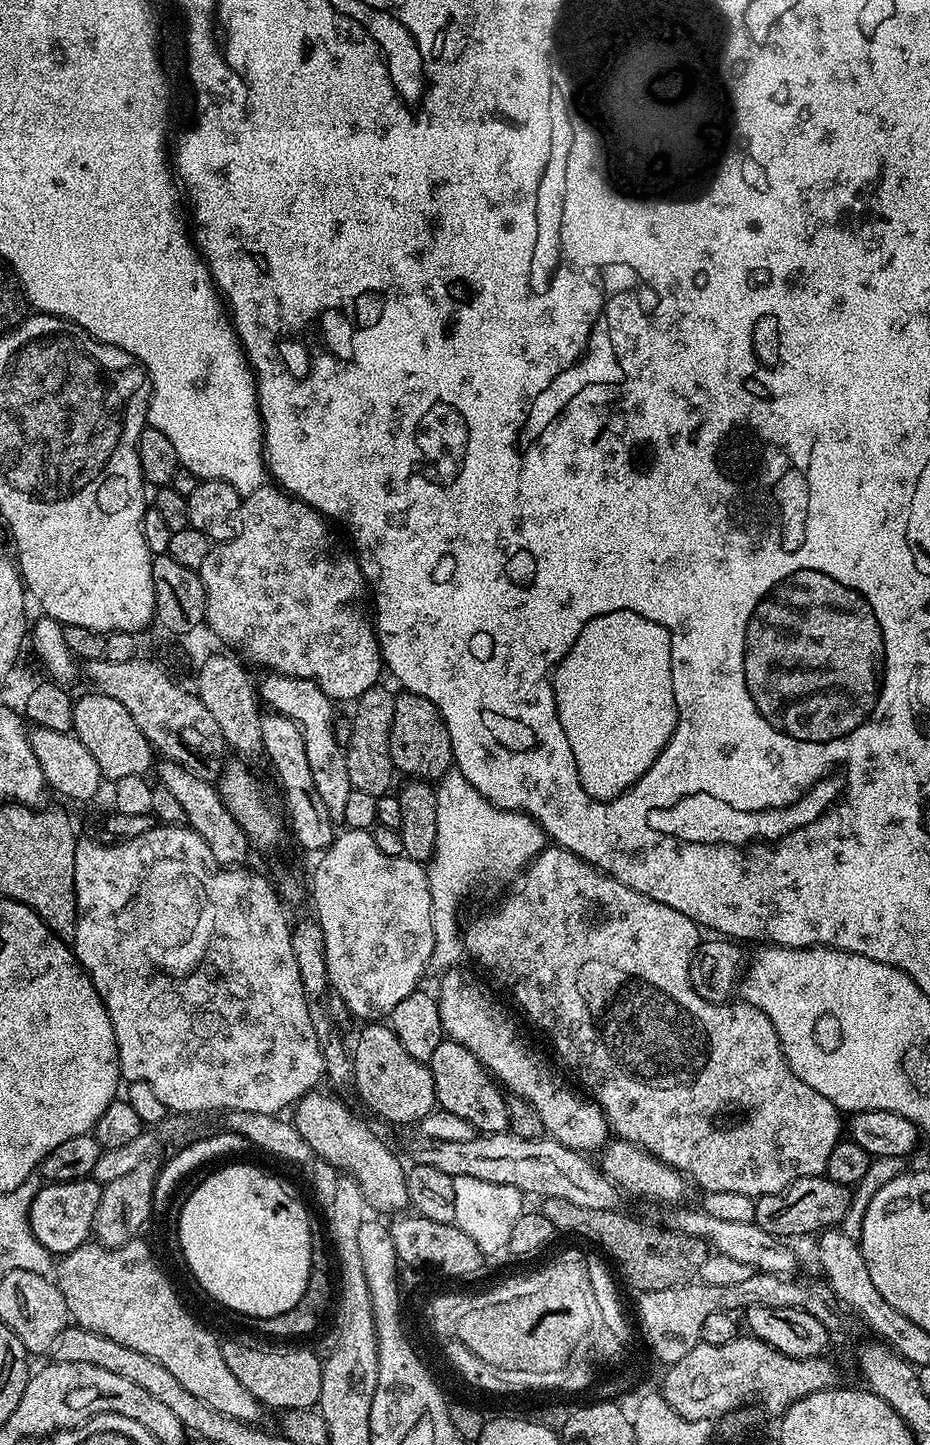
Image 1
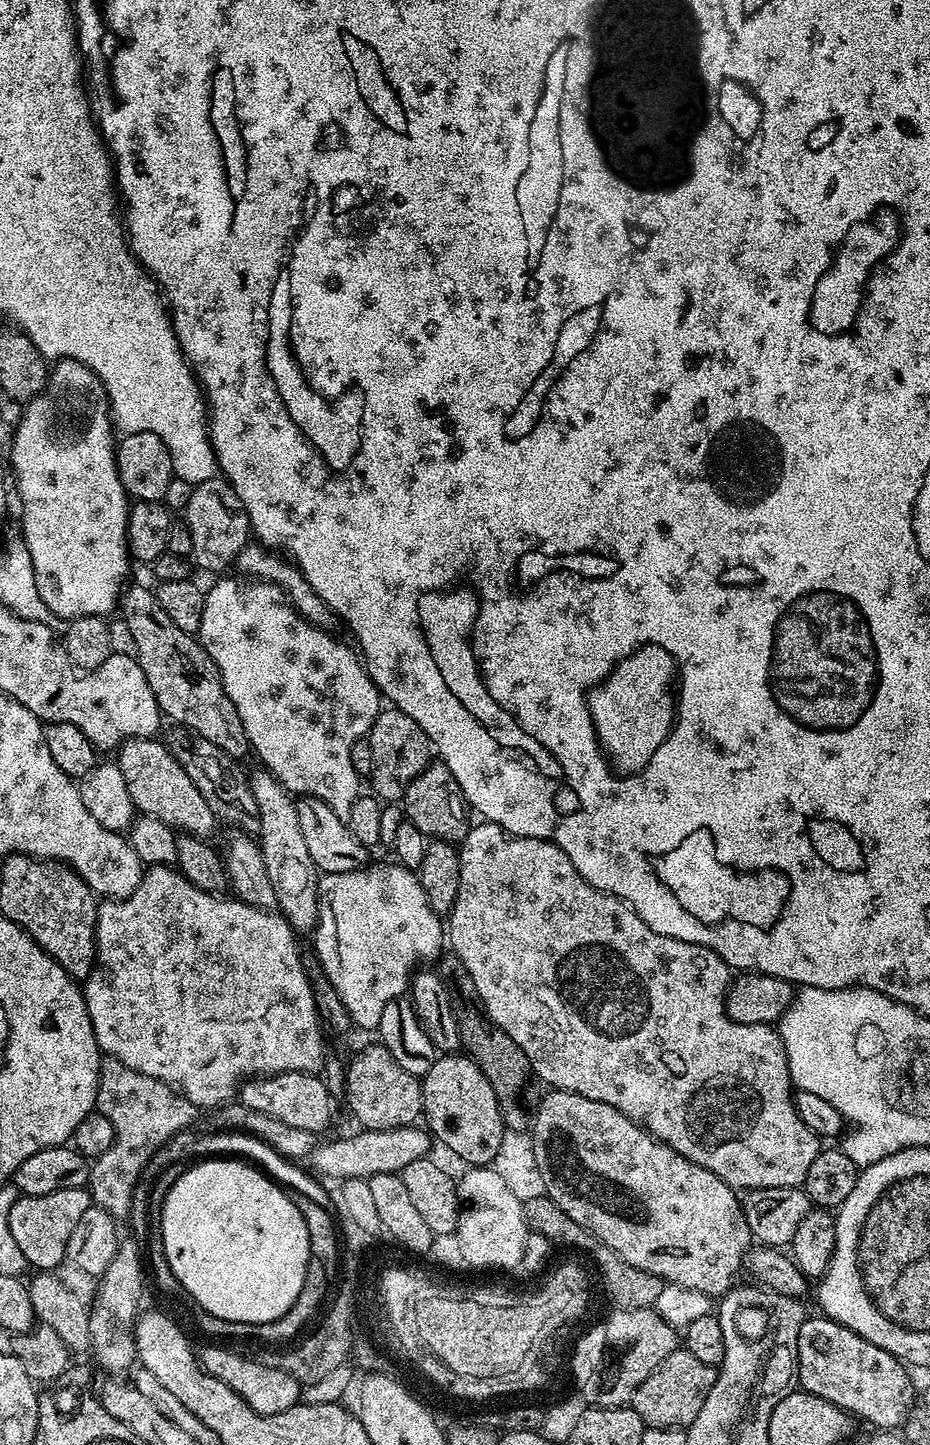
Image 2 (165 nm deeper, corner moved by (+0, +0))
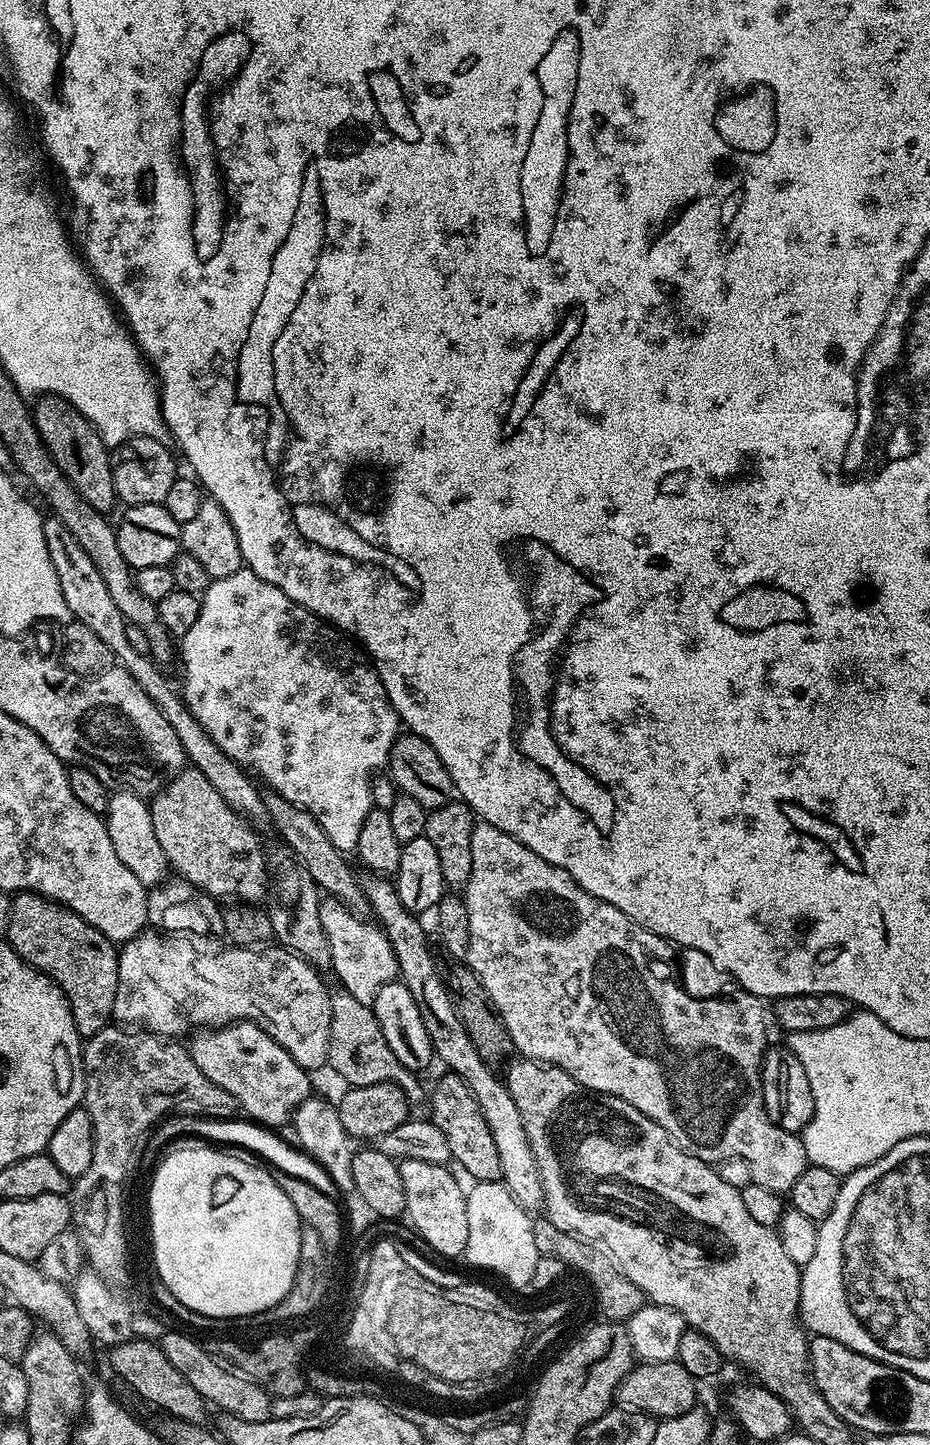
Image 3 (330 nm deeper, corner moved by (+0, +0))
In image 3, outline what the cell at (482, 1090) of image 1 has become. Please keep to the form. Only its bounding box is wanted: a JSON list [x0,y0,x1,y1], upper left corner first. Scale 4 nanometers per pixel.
[430,1074,500,1181]

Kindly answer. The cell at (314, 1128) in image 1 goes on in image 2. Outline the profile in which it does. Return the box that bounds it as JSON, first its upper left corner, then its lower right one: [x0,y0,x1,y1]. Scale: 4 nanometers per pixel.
[238,1072,334,1134]

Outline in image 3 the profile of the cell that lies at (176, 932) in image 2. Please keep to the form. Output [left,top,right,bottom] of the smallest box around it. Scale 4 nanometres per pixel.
[111,930,330,1070]

